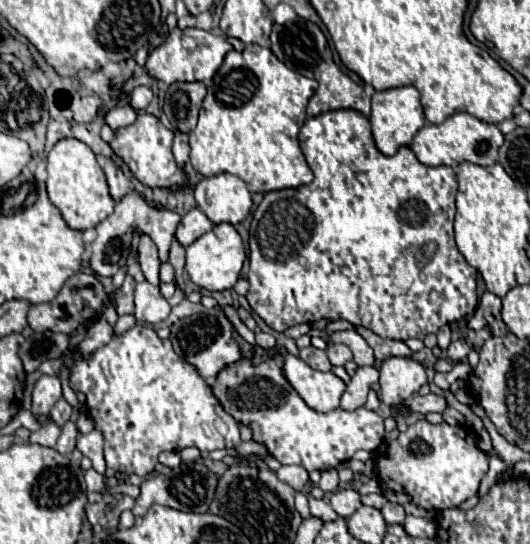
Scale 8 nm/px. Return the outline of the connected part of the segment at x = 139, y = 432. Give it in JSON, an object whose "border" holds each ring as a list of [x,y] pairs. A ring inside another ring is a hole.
{"border":[[[135,324],[125,334],[115,334],[109,344],[89,358],[75,352],[69,386],[87,396],[87,410],[105,438],[107,468],[121,474],[149,476],[157,466],[157,456],[167,450],[179,452],[195,446],[201,452],[213,452],[241,442],[239,424],[221,408],[213,388],[201,378],[197,368],[185,362],[169,340],[161,340],[145,324]],[[217,418],[233,428],[231,442],[217,430]]]}

